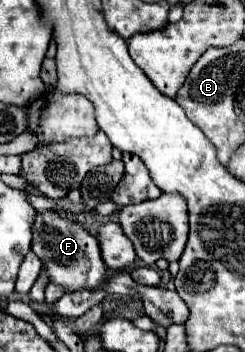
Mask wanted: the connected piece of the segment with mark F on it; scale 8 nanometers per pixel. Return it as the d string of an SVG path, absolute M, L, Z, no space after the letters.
M37 212L33 220L33 254L41 258L41 264L49 276L49 282L61 286L65 294L77 290L97 290L107 282L107 266L101 258L101 248L95 236L91 236L79 222L65 218L59 212Z

